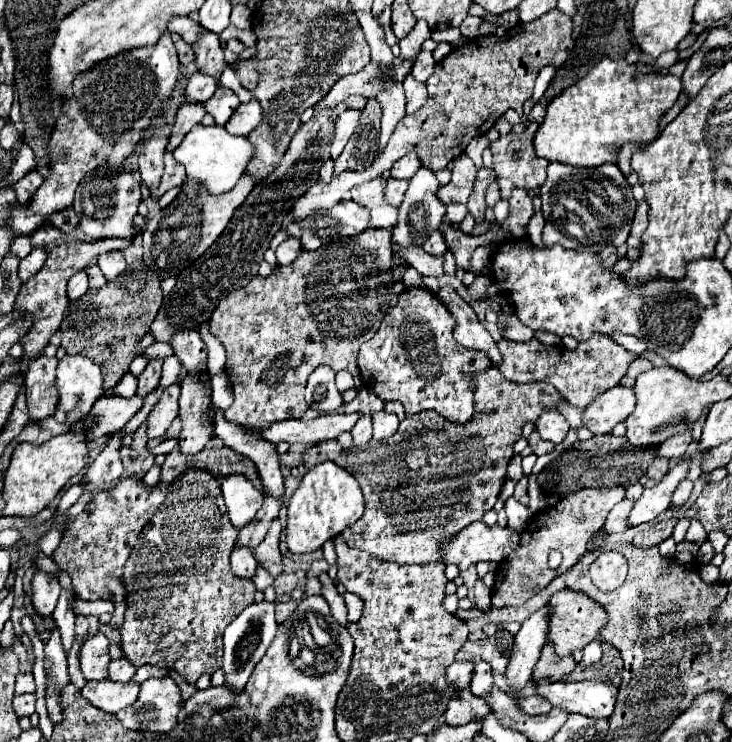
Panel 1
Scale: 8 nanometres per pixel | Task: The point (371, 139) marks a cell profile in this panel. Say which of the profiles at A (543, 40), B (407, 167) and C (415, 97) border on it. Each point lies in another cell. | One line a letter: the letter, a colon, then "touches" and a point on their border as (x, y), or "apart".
A: touches (359, 170)
B: apart
C: apart

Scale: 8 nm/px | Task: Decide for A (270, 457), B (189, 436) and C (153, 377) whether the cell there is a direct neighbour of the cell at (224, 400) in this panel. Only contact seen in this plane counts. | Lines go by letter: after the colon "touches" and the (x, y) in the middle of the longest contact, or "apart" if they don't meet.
A: touches (217, 406)
B: touches (210, 396)
C: apart

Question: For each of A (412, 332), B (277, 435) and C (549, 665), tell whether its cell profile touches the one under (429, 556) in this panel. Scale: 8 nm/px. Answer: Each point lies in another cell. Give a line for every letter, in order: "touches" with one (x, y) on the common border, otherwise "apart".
A: touches (448, 418)
B: touches (319, 442)
C: apart

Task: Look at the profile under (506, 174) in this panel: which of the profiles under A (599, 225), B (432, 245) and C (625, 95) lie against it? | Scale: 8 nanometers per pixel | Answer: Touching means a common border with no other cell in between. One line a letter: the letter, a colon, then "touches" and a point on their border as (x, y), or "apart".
A: touches (545, 175)
B: apart
C: touches (534, 148)

